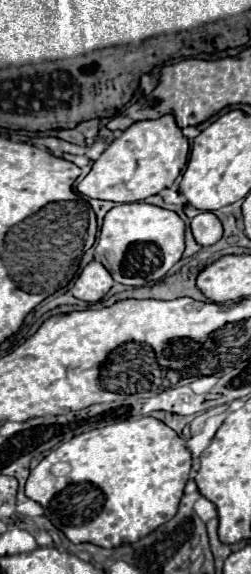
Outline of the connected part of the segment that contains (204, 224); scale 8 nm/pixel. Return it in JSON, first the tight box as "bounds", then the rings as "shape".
{"bounds":[191,213,223,245],"shape":[[[199,213],[197,217],[191,219],[191,231],[193,231],[193,237],[199,245],[215,245],[221,235],[223,235],[223,227],[221,227],[221,221],[215,217],[215,213]]]}

